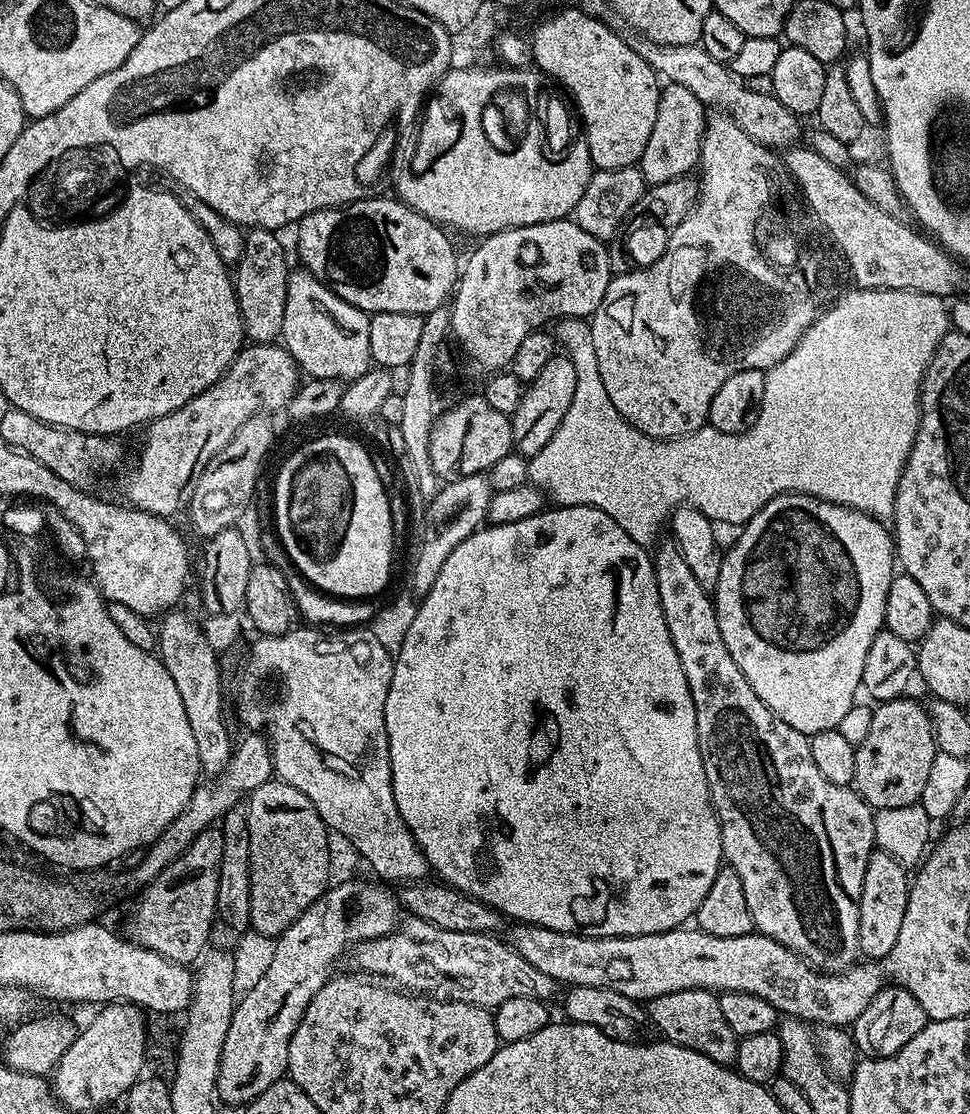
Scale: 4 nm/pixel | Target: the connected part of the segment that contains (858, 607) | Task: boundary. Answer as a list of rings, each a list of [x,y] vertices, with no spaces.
[[[789,492],[783,496],[776,496],[754,518],[739,529],[740,537],[724,554],[722,574],[718,574],[718,586],[714,593],[718,630],[722,634],[722,642],[726,642],[726,650],[730,650],[730,658],[746,674],[746,682],[766,702],[766,706],[782,722],[794,726],[794,730],[812,737],[816,732],[839,728],[846,710],[857,703],[856,691],[861,691],[862,666],[866,666],[866,653],[870,650],[870,642],[884,628],[886,614],[886,594],[890,594],[890,582],[894,575],[894,536],[891,531],[883,528],[881,521],[875,516],[867,516],[856,508],[847,508],[841,504],[831,504],[820,500],[816,496],[801,496],[799,492]]]

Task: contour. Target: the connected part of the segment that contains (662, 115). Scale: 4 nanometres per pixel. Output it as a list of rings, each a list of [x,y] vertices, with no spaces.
[[[669,83],[661,91],[658,102],[658,118],[654,118],[654,130],[650,130],[650,142],[646,142],[646,150],[640,156],[638,165],[640,173],[644,175],[645,185],[651,186],[687,177],[688,171],[691,168],[693,171],[699,165],[705,123],[706,107],[690,90],[686,90],[684,86]]]

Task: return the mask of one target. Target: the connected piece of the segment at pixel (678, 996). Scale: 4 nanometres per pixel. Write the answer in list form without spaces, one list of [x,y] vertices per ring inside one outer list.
[[[706,988],[678,990],[674,994],[662,994],[658,998],[647,1001],[646,1011],[653,1029],[661,1032],[663,1039],[670,1044],[680,1044],[683,1048],[694,1050],[698,1054],[706,1054],[714,1062],[725,1066],[731,1065],[738,1054],[740,1040],[730,1030],[725,1015],[722,1014],[720,997]]]

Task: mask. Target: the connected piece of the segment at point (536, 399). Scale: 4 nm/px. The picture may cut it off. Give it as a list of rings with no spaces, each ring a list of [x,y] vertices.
[[[557,354],[546,362],[546,366],[538,374],[538,378],[530,381],[524,388],[524,396],[520,399],[518,410],[511,414],[512,442],[515,451],[525,458],[538,454],[553,438],[559,423],[566,415],[570,402],[574,399],[575,372],[574,363],[567,354]]]

